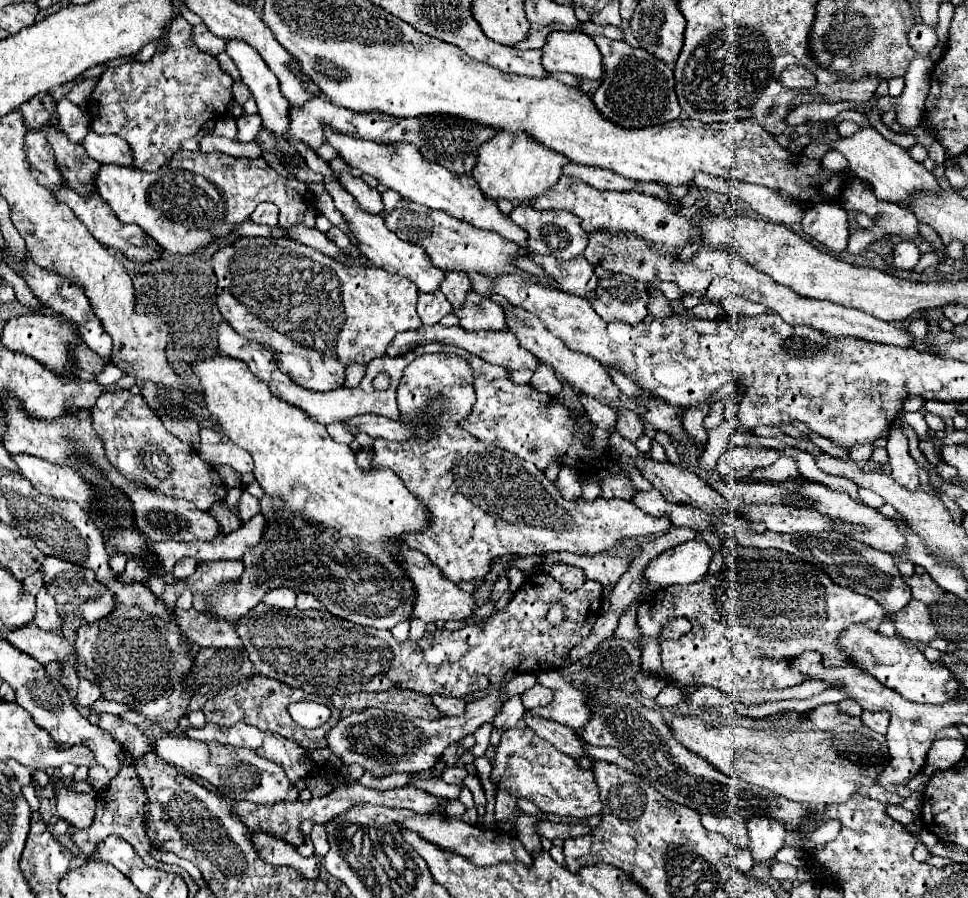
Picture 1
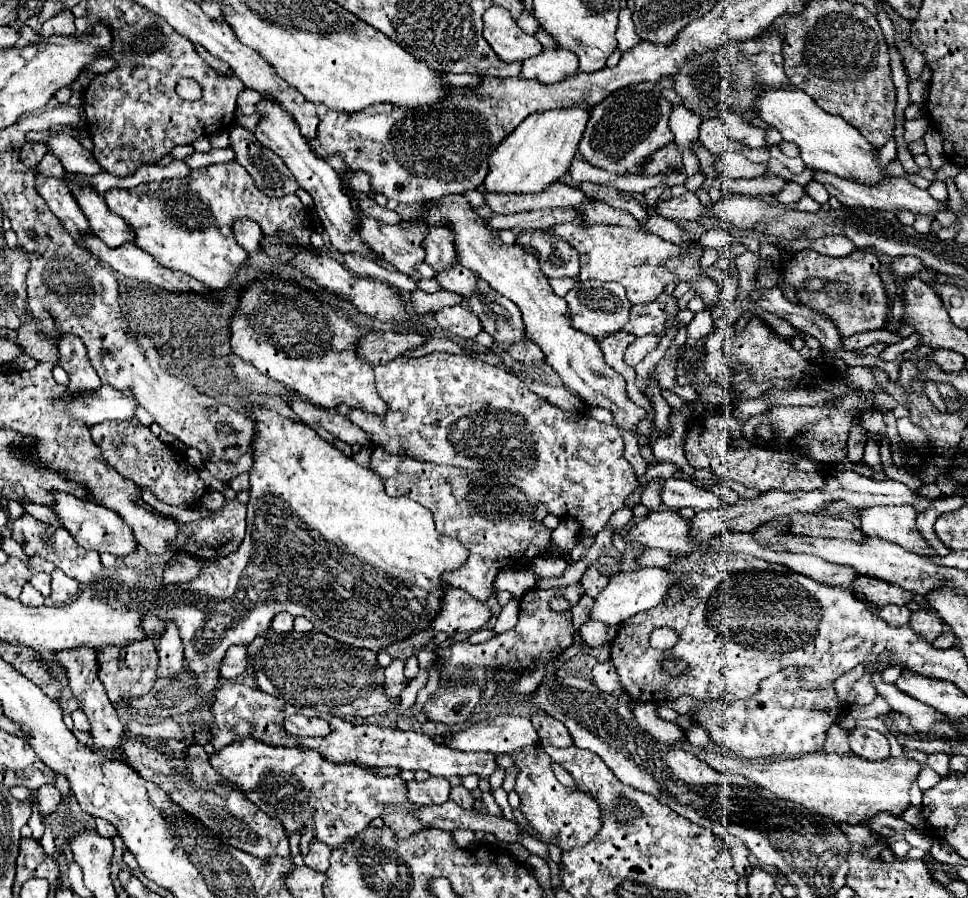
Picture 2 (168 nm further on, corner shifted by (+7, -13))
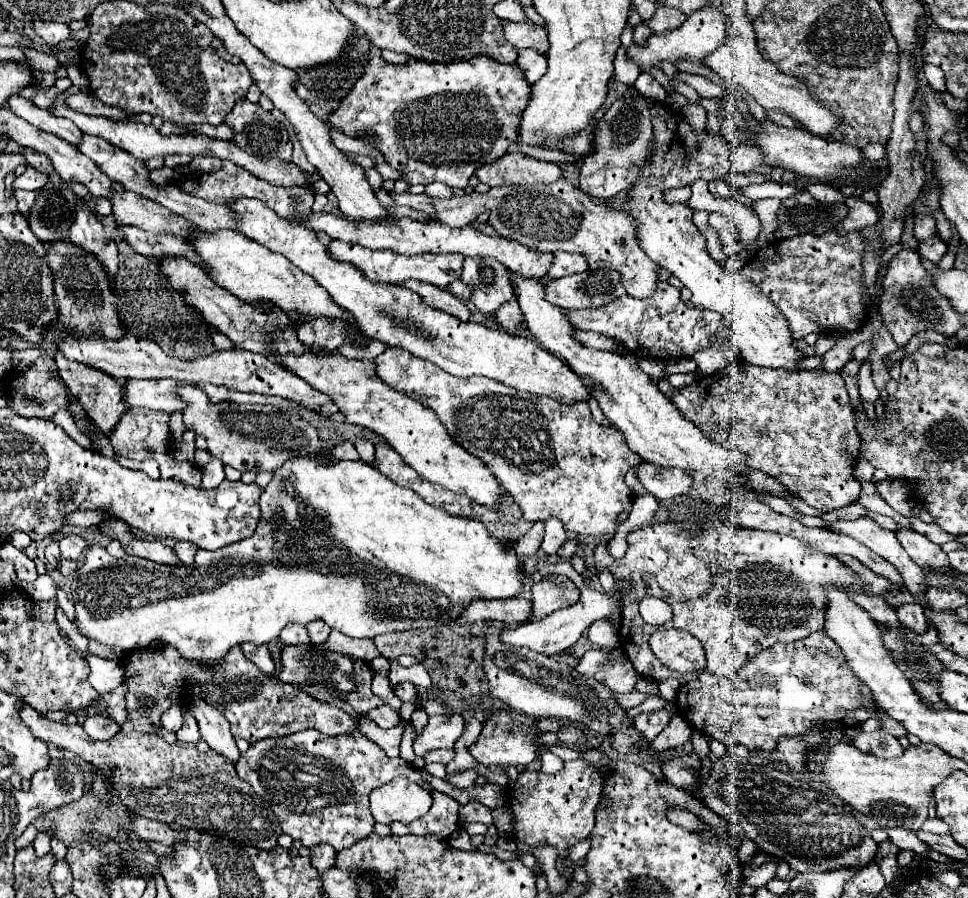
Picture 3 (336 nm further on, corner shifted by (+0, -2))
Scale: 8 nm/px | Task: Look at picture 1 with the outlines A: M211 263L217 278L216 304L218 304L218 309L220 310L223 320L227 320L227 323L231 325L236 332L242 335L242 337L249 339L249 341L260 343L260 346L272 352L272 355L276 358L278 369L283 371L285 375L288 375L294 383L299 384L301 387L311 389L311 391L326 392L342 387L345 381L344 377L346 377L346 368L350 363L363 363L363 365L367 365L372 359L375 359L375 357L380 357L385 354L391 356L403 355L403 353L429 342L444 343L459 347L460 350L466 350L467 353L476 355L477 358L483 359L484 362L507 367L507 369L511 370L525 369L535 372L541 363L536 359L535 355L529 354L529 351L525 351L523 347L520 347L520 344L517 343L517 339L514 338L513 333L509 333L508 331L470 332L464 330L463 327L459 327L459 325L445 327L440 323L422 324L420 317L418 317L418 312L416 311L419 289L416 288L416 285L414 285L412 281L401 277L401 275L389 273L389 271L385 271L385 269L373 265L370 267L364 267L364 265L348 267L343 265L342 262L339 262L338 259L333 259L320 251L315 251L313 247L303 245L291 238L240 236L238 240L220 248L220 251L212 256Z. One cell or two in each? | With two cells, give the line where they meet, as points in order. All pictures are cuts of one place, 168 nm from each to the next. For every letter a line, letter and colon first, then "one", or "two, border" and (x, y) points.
A: two, border (422, 324), (412, 330), (404, 330), (397, 333), (387, 344), (385, 348), (386, 353)

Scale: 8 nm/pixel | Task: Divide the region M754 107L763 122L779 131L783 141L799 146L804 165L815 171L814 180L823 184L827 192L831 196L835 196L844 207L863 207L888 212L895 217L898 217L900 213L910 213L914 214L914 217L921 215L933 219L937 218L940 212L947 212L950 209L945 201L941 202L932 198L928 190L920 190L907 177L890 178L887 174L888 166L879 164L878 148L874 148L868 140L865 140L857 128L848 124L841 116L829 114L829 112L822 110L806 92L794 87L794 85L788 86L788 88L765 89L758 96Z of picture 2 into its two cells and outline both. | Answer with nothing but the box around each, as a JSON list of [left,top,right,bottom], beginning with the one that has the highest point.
[[756,88,889,187],[814,171,949,218]]

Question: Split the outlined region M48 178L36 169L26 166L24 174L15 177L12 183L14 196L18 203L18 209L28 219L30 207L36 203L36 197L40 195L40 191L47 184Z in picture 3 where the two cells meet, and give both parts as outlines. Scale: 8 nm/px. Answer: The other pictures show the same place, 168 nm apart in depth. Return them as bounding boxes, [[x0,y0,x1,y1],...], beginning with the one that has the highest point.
[[12,166,48,191],[14,189,41,219]]

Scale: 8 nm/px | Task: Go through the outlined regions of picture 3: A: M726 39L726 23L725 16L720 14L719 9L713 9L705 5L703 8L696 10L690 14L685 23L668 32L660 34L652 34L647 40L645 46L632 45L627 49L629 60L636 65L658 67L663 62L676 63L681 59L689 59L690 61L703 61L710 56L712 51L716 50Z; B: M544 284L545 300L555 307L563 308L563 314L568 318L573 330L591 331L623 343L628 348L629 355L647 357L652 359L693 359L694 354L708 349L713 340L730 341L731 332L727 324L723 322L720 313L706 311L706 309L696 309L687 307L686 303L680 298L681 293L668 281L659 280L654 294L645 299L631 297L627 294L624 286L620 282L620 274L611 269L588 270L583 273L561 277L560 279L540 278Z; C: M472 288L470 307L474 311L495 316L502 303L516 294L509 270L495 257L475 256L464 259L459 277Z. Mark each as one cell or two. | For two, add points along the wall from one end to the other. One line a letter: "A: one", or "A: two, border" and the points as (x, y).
A: one
B: two, border (626, 294), (617, 296), (609, 303), (602, 304), (599, 307), (563, 309)
C: one

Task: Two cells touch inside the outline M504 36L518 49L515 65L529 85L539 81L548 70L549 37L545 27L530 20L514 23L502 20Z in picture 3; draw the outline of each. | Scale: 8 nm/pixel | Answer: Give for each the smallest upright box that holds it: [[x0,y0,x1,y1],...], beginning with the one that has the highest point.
[[502,20,549,56],[515,48,548,85]]

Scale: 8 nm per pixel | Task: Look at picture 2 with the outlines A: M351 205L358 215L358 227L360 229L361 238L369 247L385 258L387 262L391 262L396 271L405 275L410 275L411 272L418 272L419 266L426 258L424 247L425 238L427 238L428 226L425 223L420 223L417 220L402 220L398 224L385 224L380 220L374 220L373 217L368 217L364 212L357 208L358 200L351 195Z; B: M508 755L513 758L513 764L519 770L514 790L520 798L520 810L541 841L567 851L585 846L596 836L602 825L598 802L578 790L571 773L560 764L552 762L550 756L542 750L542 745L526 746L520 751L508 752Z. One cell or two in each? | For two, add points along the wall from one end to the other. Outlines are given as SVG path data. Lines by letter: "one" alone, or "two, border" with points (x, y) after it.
A: one
B: two, border (552, 762), (550, 765), (556, 779), (565, 786), (577, 789)

